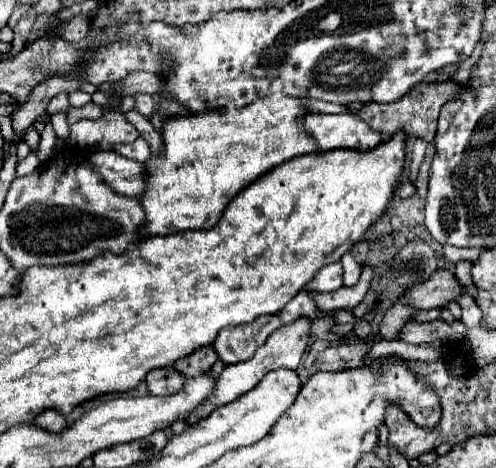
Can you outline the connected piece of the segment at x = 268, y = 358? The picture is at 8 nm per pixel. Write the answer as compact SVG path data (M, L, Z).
M298 320L298 324L290 324L290 328L278 328L278 332L274 332L274 336L270 336L270 340L266 340L266 344L262 344L262 348L258 348L258 352L246 360L246 362L238 362L238 364L230 364L224 368L224 372L218 376L216 380L216 386L212 390L212 394L202 400L188 416L186 416L186 424L194 424L206 416L210 416L216 408L236 400L238 396L246 394L248 390L252 390L266 372L270 372L272 368L292 368L296 370L302 362L302 354L304 354L304 348L306 348L306 340L308 340L308 330L310 330L310 324L306 324L306 320Z

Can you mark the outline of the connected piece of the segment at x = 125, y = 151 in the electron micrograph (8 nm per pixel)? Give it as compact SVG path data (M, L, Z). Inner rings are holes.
M138 138L134 140L132 144L120 144L118 148L112 148L114 152L126 156L126 158L132 158L132 160L140 160L140 162L146 162L150 158L150 148L146 144L144 138Z

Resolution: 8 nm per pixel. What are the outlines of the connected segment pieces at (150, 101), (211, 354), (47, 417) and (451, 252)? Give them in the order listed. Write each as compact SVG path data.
M136 94L134 98L136 98L136 110L138 110L140 114L144 114L146 118L150 118L152 112L156 110L156 102L154 102L154 98L148 96L148 94Z
M206 346L206 348L200 348L198 352L192 352L190 356L184 356L182 360L178 360L174 364L174 368L178 368L178 372L182 372L184 376L200 376L200 374L208 372L216 360L218 358L216 358L214 348Z
M42 412L42 416L38 416L38 420L34 420L34 426L46 430L46 432L62 432L66 422L64 416L58 416L58 412Z
M444 246L442 250L442 256L446 262L452 262L452 264L458 264L462 260L476 260L480 256L480 248L456 248L456 246Z

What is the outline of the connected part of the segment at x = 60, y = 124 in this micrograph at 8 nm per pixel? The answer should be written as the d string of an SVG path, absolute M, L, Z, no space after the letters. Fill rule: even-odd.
M64 114L52 116L52 118L50 118L50 122L52 122L52 126L54 126L56 136L58 136L58 138L62 138L62 140L68 140L68 124L66 124L66 118L62 118L62 116L64 116ZM56 118L60 118L60 120L56 120Z

